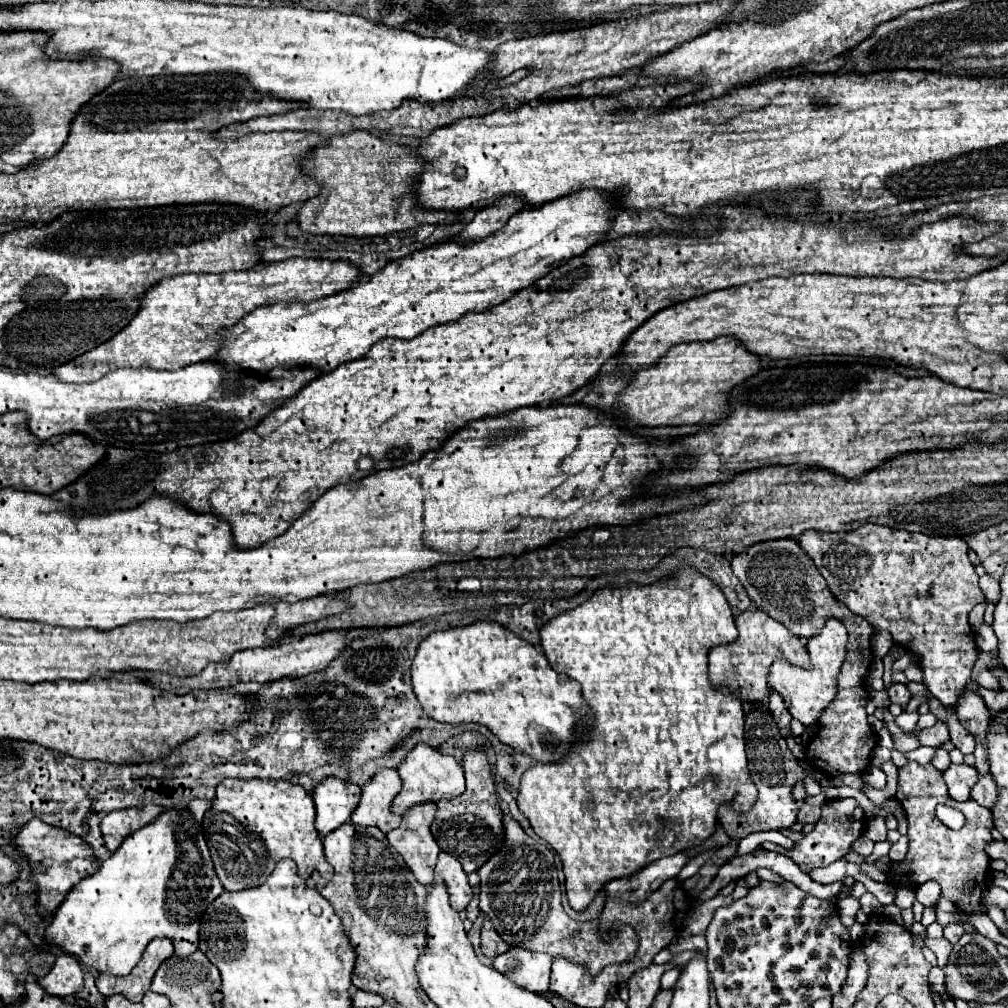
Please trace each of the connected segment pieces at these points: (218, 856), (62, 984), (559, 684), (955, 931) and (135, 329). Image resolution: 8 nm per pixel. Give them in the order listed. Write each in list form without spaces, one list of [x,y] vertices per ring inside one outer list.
[[[226,778],[216,788],[216,798],[212,802],[212,808],[204,814],[204,838],[208,842],[216,874],[226,890],[244,890],[254,888],[266,882],[266,878],[272,874],[274,866],[282,858],[296,860],[298,874],[306,880],[314,870],[318,870],[322,876],[330,878],[334,876],[334,868],[328,864],[322,840],[318,836],[318,830],[314,828],[316,820],[316,808],[312,794],[304,790],[300,784],[292,784],[290,780],[262,780],[262,778],[250,778],[250,780],[238,780],[238,778]]]
[[[62,952],[56,956],[52,970],[44,978],[38,978],[38,984],[44,988],[44,992],[58,998],[76,994],[84,988],[82,968],[74,956]]]
[[[480,620],[470,626],[436,630],[422,638],[412,662],[412,688],[430,718],[446,724],[484,724],[504,744],[532,756],[536,762],[560,760],[568,752],[566,748],[570,748],[570,740],[574,740],[578,720],[586,714],[578,682],[570,680],[566,674],[554,672],[546,656],[530,642],[516,636],[510,628],[488,620]]]
[[[950,924],[944,928],[944,938],[950,942],[950,944],[956,944],[964,934],[964,928],[958,926],[958,924]]]
[[[290,258],[258,268],[228,274],[180,274],[162,278],[138,294],[140,308],[122,332],[94,350],[54,370],[62,382],[94,382],[118,368],[180,370],[194,362],[210,360],[218,350],[218,330],[234,326],[258,306],[276,302],[310,302],[350,288],[360,278],[358,270],[344,260]]]

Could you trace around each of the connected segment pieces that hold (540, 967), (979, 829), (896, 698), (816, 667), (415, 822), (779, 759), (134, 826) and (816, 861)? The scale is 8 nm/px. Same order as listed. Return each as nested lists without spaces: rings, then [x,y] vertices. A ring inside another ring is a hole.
[[[510,948],[506,954],[494,958],[492,966],[520,988],[530,992],[546,992],[550,982],[552,956],[544,952],[530,952],[526,948]]]
[[[908,762],[898,768],[896,800],[902,804],[908,818],[910,848],[904,860],[892,862],[892,882],[896,886],[916,888],[928,880],[936,880],[942,886],[942,896],[954,902],[960,912],[966,916],[982,916],[982,892],[990,882],[990,858],[984,848],[992,842],[992,812],[974,800],[958,802],[954,808],[964,812],[966,824],[960,830],[944,826],[936,818],[936,806],[950,804],[952,798],[948,796],[942,772],[932,764],[922,766],[918,762]]]
[[[900,682],[888,686],[888,696],[894,704],[906,704],[910,700],[910,692],[908,692],[906,684],[900,684]]]
[[[830,618],[830,620],[826,620],[822,632],[812,636],[806,642],[810,662],[812,662],[810,670],[794,668],[794,664],[790,664],[784,658],[776,660],[770,666],[770,676],[768,676],[770,688],[776,690],[786,700],[786,706],[788,706],[792,718],[800,720],[804,726],[814,724],[820,718],[822,708],[830,700],[834,700],[834,696],[836,696],[836,676],[838,676],[840,666],[842,666],[844,656],[846,656],[846,640],[848,640],[848,636],[846,636],[844,624],[840,620],[836,620],[836,618]]]
[[[416,804],[410,812],[406,812],[402,824],[386,834],[388,842],[402,854],[406,866],[422,884],[432,882],[434,866],[440,854],[440,848],[430,834],[434,812],[436,804]]]
[[[766,702],[750,704],[746,712],[746,754],[748,754],[748,768],[752,782],[758,788],[758,800],[750,808],[750,812],[738,812],[734,806],[722,804],[718,808],[718,822],[724,826],[730,838],[744,838],[746,834],[760,832],[760,830],[780,830],[780,828],[790,828],[796,822],[798,814],[798,804],[792,798],[792,784],[802,778],[802,768],[790,748],[786,746],[786,740],[782,738],[776,720],[772,712],[768,710]]]
[[[146,804],[146,808],[122,808],[118,812],[108,812],[100,824],[106,848],[114,852],[130,832],[146,826],[162,810],[164,810],[162,806]]]
[[[844,798],[844,800],[828,802],[822,808],[822,816],[814,824],[814,830],[808,832],[800,842],[796,842],[792,850],[786,850],[786,848],[769,841],[764,842],[761,846],[762,848],[768,848],[769,851],[790,856],[804,872],[808,872],[812,868],[828,866],[828,864],[840,860],[852,848],[852,844],[862,836],[864,824],[866,824],[866,820],[862,820],[862,818],[864,818],[864,812],[862,812],[862,808],[858,806],[858,802],[854,798]]]

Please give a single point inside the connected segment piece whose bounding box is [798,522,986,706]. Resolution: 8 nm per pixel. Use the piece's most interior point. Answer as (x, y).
(921, 588)

